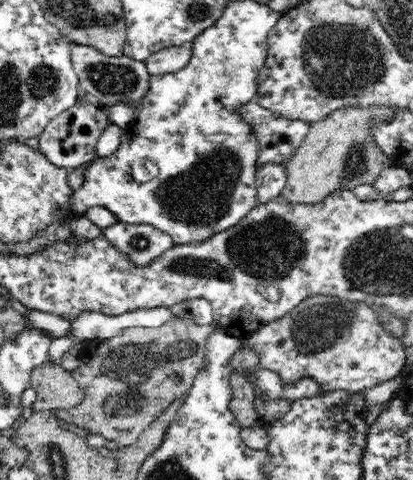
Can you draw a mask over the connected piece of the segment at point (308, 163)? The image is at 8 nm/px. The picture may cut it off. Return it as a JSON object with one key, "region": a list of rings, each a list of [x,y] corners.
{"region":[[[344,107],[332,111],[320,122],[312,123],[309,131],[302,141],[302,145],[296,149],[294,157],[283,165],[285,169],[285,186],[280,197],[288,203],[303,203],[303,205],[318,206],[328,195],[334,191],[353,191],[360,185],[373,185],[377,175],[386,168],[393,165],[391,158],[387,157],[379,147],[375,145],[371,137],[372,119],[388,119],[392,117],[392,107],[368,107],[367,110],[360,110],[358,107]]]}

